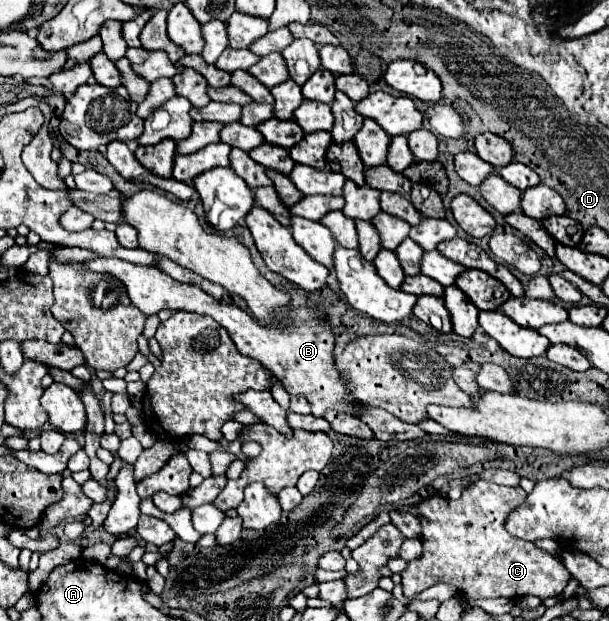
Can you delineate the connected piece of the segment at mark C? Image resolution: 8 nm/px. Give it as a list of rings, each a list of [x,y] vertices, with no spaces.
[[[476,480],[458,500],[444,496],[422,500],[418,510],[422,514],[424,554],[418,560],[408,562],[408,568],[402,572],[404,596],[412,598],[438,582],[446,582],[468,598],[560,598],[570,580],[570,572],[564,564],[552,554],[536,548],[532,542],[508,534],[504,528],[506,514],[520,506],[526,496],[528,494],[520,486],[508,488]]]

